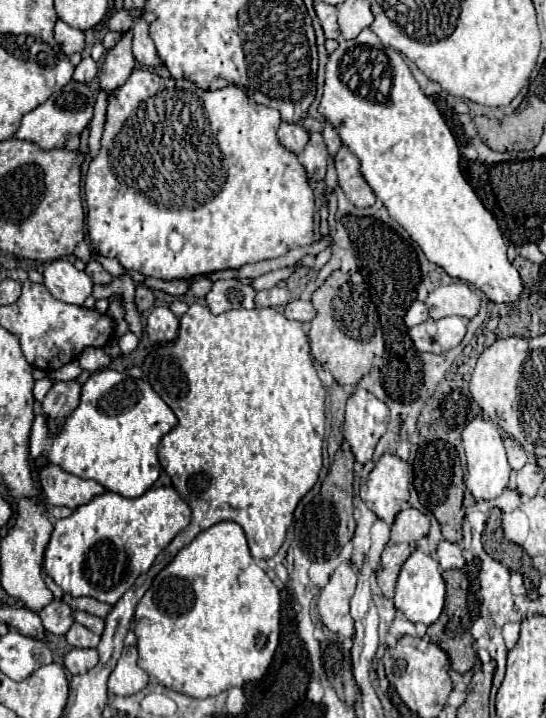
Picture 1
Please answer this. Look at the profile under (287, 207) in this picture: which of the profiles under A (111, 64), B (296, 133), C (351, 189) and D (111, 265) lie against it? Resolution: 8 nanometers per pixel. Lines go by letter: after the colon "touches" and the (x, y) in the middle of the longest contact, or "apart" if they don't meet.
A: touches (121, 84)
B: touches (282, 143)
C: apart
D: touches (111, 257)

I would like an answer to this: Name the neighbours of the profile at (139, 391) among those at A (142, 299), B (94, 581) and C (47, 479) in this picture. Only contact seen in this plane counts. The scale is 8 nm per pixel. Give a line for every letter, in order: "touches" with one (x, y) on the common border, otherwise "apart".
A: apart
B: touches (127, 496)
C: touches (76, 474)

